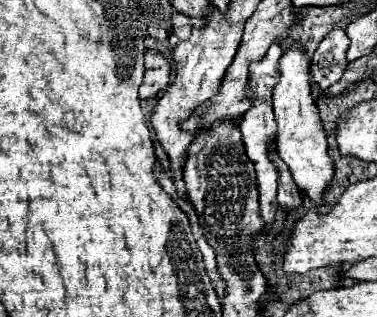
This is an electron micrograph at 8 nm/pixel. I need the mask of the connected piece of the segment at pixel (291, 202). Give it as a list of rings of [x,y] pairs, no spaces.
[[[272,141],[270,149],[268,149],[268,155],[270,155],[270,161],[274,163],[274,167],[278,171],[278,203],[286,209],[296,209],[302,203],[300,189],[296,187],[288,165],[284,165],[284,161],[278,157],[276,141]]]

